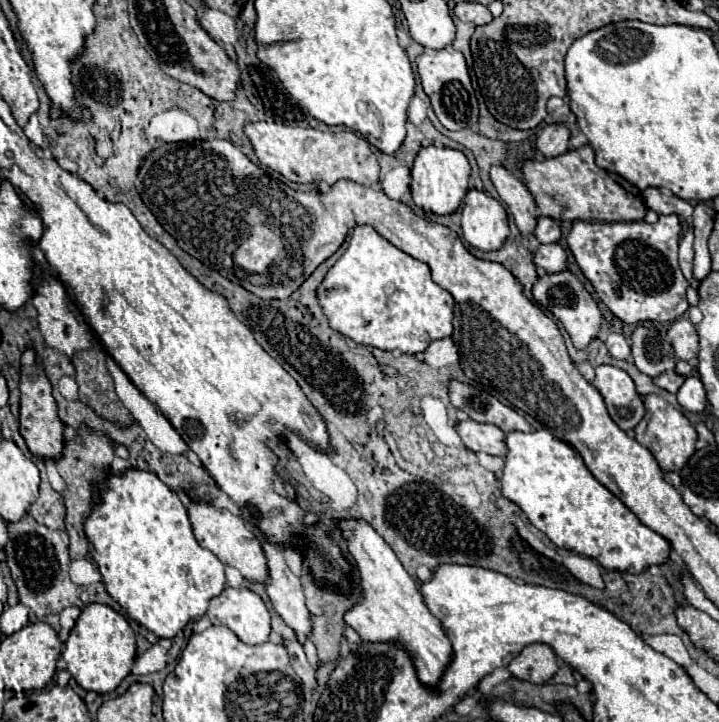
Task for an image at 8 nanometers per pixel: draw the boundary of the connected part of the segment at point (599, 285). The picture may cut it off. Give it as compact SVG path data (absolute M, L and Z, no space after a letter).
M676 214L658 216L656 224L646 222L574 222L568 234L568 248L572 250L580 270L592 282L598 298L618 316L622 322L636 324L644 320L672 322L682 316L689 307L686 299L688 280L678 266L678 242L682 224Z

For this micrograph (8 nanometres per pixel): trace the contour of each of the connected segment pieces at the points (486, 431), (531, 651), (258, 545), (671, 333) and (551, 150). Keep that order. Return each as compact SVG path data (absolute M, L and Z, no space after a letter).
M462 420L456 424L456 432L462 438L462 444L472 452L480 450L492 456L504 456L504 432L498 426Z
M530 644L510 662L508 670L524 682L544 684L558 672L558 658L546 644Z
M192 500L192 504L188 506L188 514L190 514L196 540L202 548L210 550L222 564L238 568L246 580L266 584L268 564L266 564L264 550L262 550L262 542L256 534L252 534L252 530L248 528L242 516L234 516L232 512L220 510L212 504L198 504L196 500Z
M682 316L676 322L672 322L670 330L668 330L668 338L674 346L676 358L680 360L692 360L698 354L698 334L694 324Z
M548 124L536 138L536 150L542 152L544 158L556 158L568 152L570 132L564 124Z

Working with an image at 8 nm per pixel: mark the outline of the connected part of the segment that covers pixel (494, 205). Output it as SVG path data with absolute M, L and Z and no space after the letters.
M470 190L462 202L462 234L466 242L482 252L500 250L508 238L506 210L486 192Z

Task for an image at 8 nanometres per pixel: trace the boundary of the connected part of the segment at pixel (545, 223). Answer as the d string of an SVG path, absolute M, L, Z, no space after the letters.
M538 216L538 218L536 218L534 236L538 238L540 244L552 244L552 242L558 242L558 238L560 238L560 228L558 228L558 224L556 224L552 218Z

